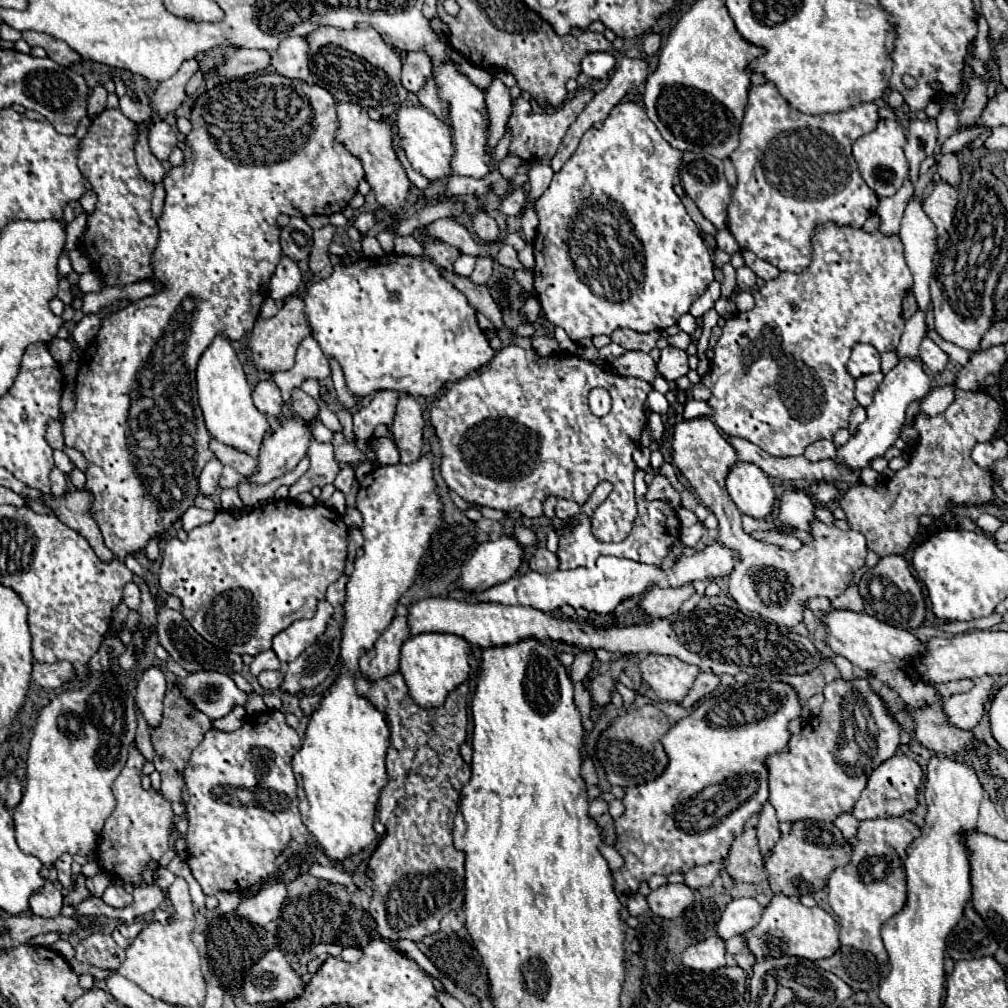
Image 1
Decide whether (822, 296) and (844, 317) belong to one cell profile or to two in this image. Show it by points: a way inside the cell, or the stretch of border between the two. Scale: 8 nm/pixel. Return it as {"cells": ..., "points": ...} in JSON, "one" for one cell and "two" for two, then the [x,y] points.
{"cells":"one","points":[[834,306]]}

